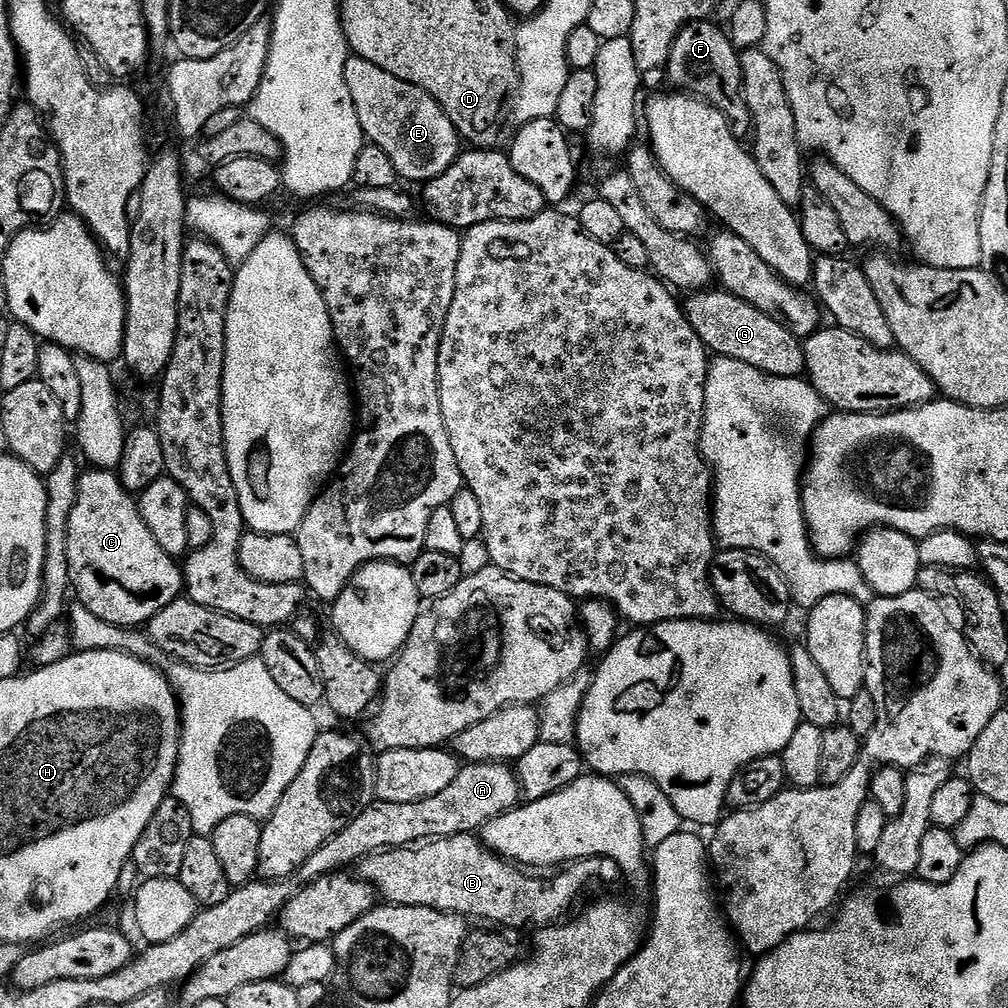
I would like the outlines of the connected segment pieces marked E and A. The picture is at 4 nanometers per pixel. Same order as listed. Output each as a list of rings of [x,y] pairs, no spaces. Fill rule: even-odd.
[[[349,55],[346,62],[346,86],[350,90],[350,98],[354,98],[354,110],[358,110],[358,122],[362,122],[365,137],[386,150],[386,158],[390,158],[390,162],[394,164],[394,170],[401,181],[427,182],[438,178],[438,174],[442,174],[460,155],[462,141],[450,118],[446,118],[436,99],[418,86],[402,82],[402,78],[386,74],[386,70],[374,66],[374,62],[366,62],[362,57],[353,55]]]
[[[465,763],[460,773],[442,790],[434,794],[434,798],[422,798],[422,802],[410,802],[409,804],[386,804],[374,802],[369,808],[363,808],[341,832],[336,832],[334,838],[330,838],[298,870],[298,880],[301,885],[310,884],[312,881],[331,876],[337,870],[348,870],[351,866],[359,865],[361,860],[368,857],[369,852],[383,852],[390,848],[401,848],[407,844],[413,844],[419,840],[433,840],[443,836],[467,836],[476,834],[483,829],[485,824],[498,818],[504,812],[510,812],[521,803],[520,783],[515,771],[507,763],[494,764],[470,764]]]

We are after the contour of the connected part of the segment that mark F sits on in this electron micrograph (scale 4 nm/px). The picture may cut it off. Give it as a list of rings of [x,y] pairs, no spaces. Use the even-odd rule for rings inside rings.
[[[711,19],[696,20],[687,24],[676,36],[676,41],[670,52],[666,75],[680,94],[691,94],[697,98],[706,97],[709,104],[728,117],[732,131],[737,137],[749,135],[752,127],[752,116],[740,93],[742,86],[742,70],[740,69],[740,52],[732,44],[727,31]]]

